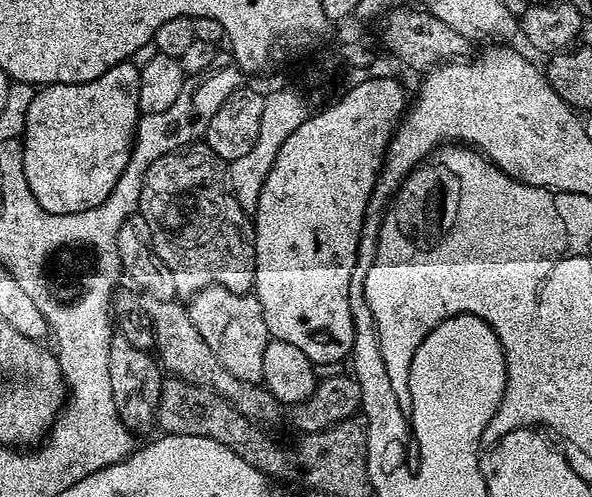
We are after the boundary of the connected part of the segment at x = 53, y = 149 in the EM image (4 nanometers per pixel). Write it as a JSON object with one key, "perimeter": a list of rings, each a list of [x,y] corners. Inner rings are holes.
{"perimeter":[[[130,61],[117,63],[112,69],[108,69],[108,73],[104,73],[92,81],[84,81],[83,83],[51,83],[43,86],[41,90],[35,94],[32,105],[28,105],[26,129],[20,140],[22,145],[24,177],[28,181],[28,189],[32,189],[32,197],[36,197],[38,204],[48,213],[67,215],[68,213],[80,213],[82,210],[98,207],[110,196],[112,189],[116,189],[116,181],[120,181],[120,177],[124,173],[124,169],[130,160],[130,148],[134,145],[134,137],[138,129],[138,120],[140,118],[140,112],[138,110],[138,98],[140,97],[139,68],[137,66],[133,67],[134,65],[135,64]]]}

